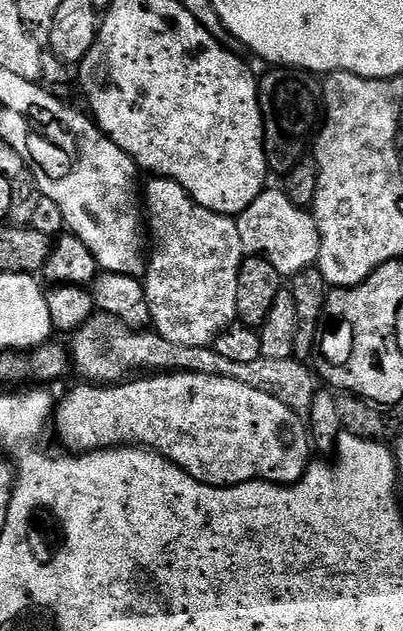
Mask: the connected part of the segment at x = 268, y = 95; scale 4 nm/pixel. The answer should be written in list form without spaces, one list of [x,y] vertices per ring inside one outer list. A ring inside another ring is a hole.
[[[271,68],[268,74],[258,79],[259,107],[263,113],[263,151],[267,157],[267,168],[272,175],[285,176],[298,162],[304,161],[306,152],[318,135],[324,117],[323,87],[320,79],[309,70],[298,68]]]

